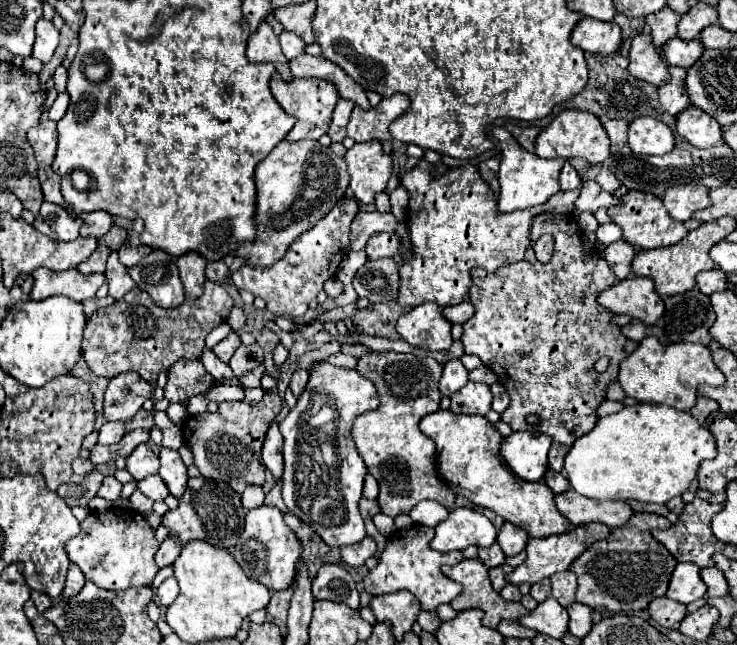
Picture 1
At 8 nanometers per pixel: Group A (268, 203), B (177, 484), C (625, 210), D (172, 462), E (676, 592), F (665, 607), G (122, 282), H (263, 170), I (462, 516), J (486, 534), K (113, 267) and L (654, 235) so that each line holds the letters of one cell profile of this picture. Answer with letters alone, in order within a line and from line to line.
A H
B D
C L
E
F
G K
I J

